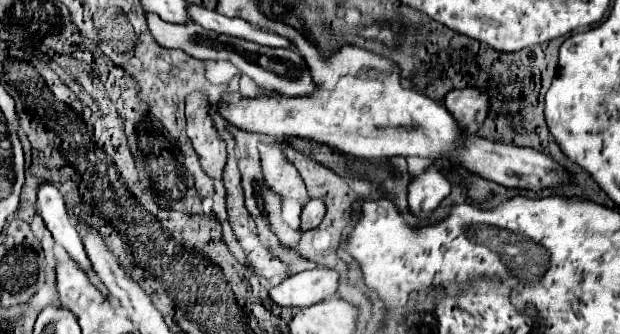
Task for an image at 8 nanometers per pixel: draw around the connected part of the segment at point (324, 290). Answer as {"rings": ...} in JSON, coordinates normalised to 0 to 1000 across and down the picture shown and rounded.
{"rings":[[[532,805],[484,811],[435,865],[435,901],[452,919],[487,925],[542,883],[545,817]]]}

